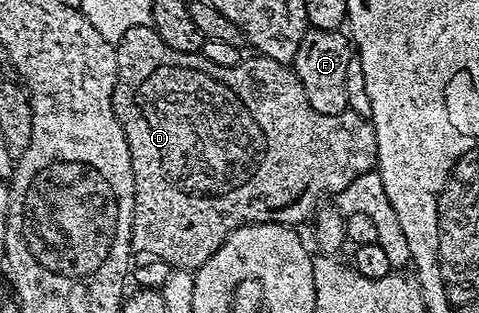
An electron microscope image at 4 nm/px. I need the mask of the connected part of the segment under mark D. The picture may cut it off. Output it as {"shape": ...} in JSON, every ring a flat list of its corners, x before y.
{"shape":[[153,26,130,29,116,44,116,50,118,72,114,86,114,112,122,122,134,174,134,233,130,236,130,246,137,254,139,251,142,257,164,261,171,269,195,272,206,264,208,257,212,257,212,253,216,253,216,249,220,249,220,245,224,245,224,241,236,229,257,223,279,223,297,228,298,223,304,222,306,218,309,220,319,210,318,202,325,195,337,197,344,189,348,189,348,185,352,185,352,181,356,181,356,177,378,166,376,133,369,118,349,109,341,111,339,115,316,113,316,109,308,105,308,93,304,93,304,85,300,85,300,77,293,66,265,57,246,57,231,67,212,65,212,61,205,59,201,53,180,53,180,49,164,45]]}

